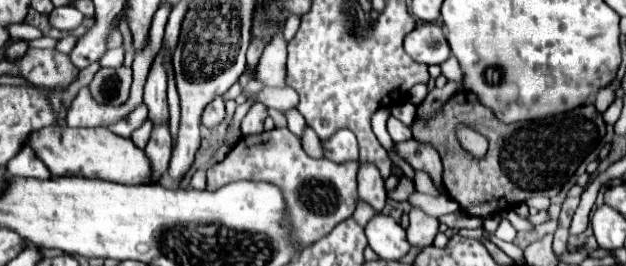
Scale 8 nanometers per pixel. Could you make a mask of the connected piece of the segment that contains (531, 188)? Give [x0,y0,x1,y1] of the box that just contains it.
[412,89,606,217]

